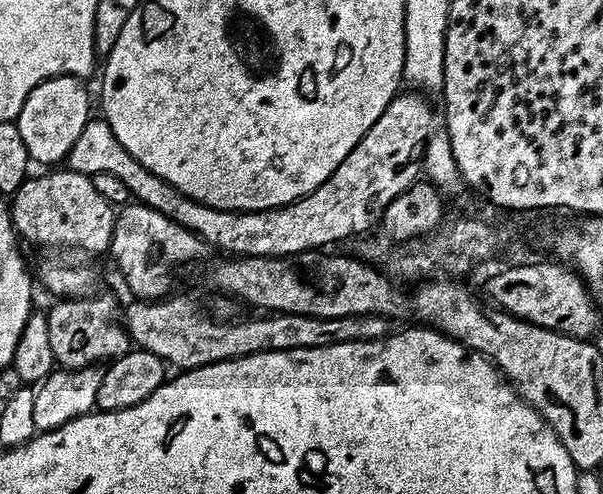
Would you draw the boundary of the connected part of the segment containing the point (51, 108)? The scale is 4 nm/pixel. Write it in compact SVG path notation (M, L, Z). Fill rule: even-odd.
M57 75L40 83L27 95L16 124L31 162L50 167L67 158L92 115L88 93L81 83L77 76Z

